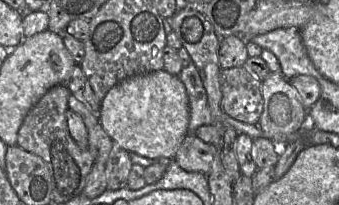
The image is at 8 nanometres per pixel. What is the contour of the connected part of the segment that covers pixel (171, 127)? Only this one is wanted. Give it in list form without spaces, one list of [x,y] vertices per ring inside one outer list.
[[[165,70],[128,77],[113,86],[101,102],[100,123],[121,148],[153,159],[173,159],[188,134],[189,98],[178,76]]]

